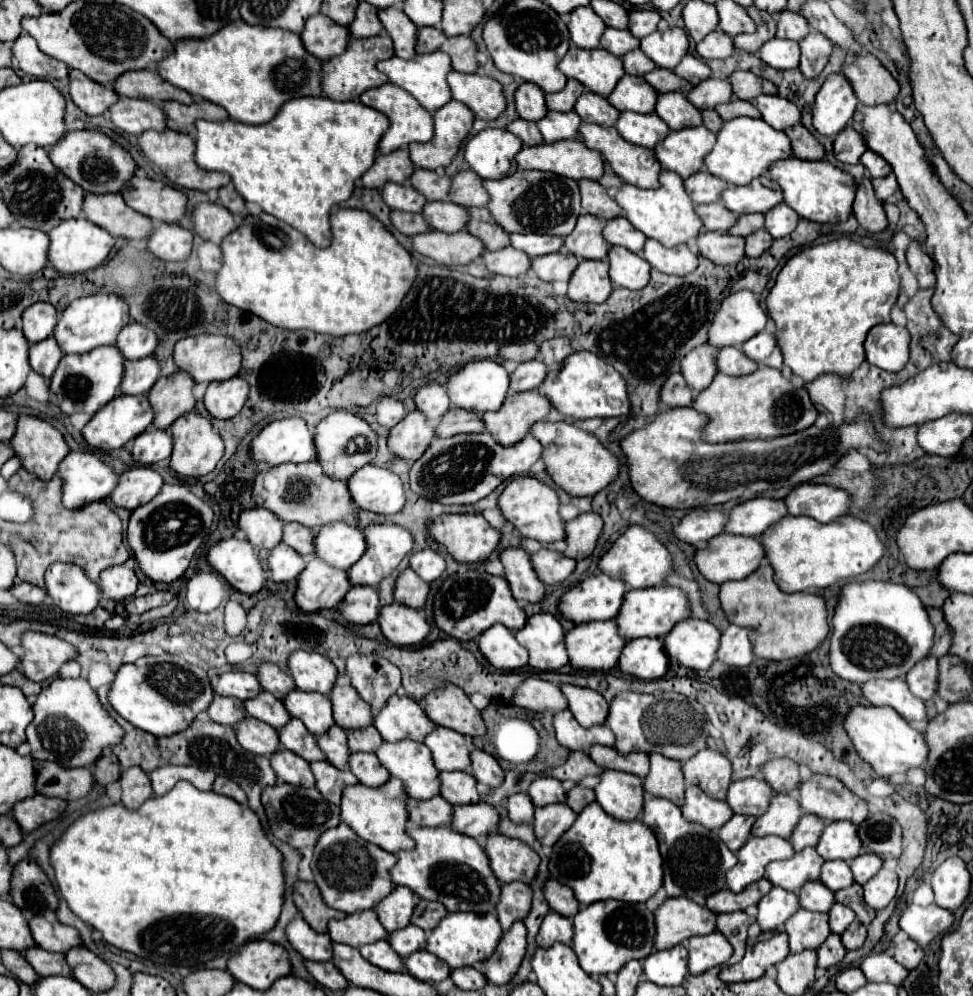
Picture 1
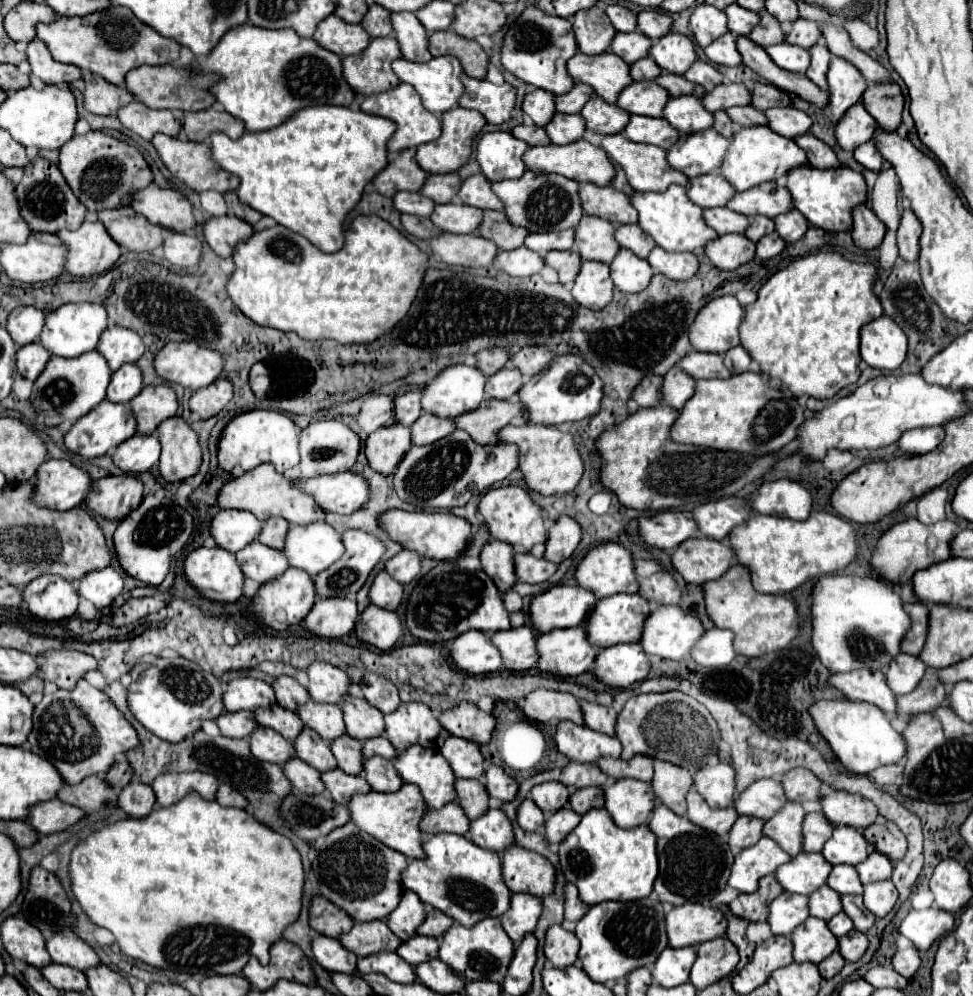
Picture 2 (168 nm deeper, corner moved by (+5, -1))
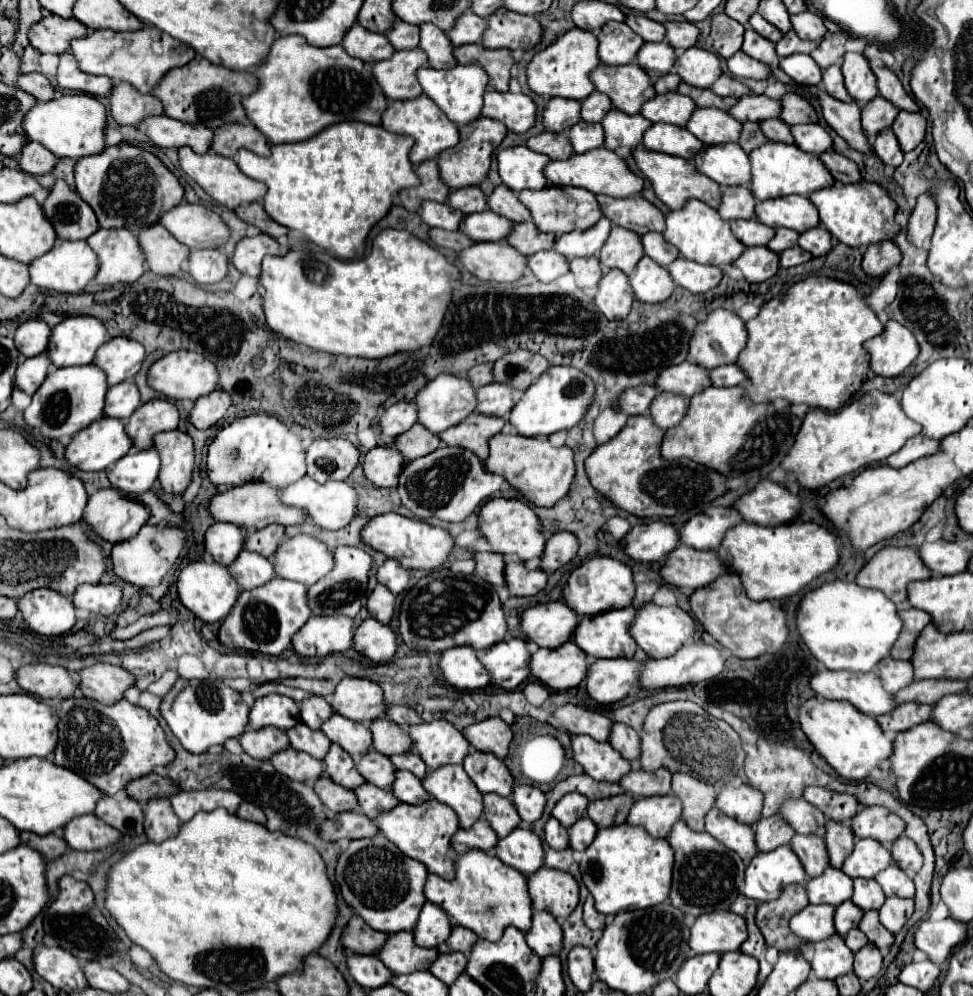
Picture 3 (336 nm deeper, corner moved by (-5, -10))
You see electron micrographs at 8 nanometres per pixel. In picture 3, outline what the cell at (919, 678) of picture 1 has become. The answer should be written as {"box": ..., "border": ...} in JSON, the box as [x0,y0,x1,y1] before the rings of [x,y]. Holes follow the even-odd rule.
{"box":[877,659,913,693],"border":[[[883,659],[877,667],[877,675],[883,679],[883,687],[889,693],[897,693],[901,687],[909,685],[913,677],[913,667],[909,661],[897,661],[897,659]]]}

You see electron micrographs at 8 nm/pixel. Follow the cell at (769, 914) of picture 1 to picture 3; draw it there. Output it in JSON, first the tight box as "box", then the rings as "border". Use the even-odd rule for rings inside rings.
{"box":[791,905,837,943],"border":[[[807,905],[791,919],[791,931],[811,943],[837,935],[835,931],[835,907],[831,905]]]}

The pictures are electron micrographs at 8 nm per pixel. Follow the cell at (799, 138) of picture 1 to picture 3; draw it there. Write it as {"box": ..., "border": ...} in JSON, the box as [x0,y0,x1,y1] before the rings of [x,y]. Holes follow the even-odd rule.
{"box":[819,149,861,183],"border":[[[833,149],[825,151],[823,155],[819,155],[819,159],[825,163],[825,167],[835,177],[835,181],[839,181],[839,183],[857,183],[857,181],[861,181],[859,167],[851,159],[839,155],[837,151],[833,151]]]}

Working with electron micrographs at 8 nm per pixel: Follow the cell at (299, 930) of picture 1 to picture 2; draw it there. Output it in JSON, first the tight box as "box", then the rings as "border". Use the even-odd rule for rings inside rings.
{"box":[311,936,357,974],"border":[[[315,936],[311,940],[311,950],[315,960],[329,972],[343,972],[343,974],[353,974],[355,972],[355,962],[357,956],[341,946],[337,938],[329,936]]]}

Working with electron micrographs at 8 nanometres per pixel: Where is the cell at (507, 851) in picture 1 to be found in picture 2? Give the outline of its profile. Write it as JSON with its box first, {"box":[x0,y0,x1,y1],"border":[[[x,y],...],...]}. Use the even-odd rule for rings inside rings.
{"box":[501,846,555,898],"border":[[[509,846],[501,852],[503,882],[511,892],[527,892],[543,898],[553,892],[555,868],[547,858],[521,846]]]}

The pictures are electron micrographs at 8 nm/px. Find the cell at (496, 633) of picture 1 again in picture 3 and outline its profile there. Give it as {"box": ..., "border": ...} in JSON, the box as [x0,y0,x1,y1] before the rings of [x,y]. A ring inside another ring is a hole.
{"box":[439,647,489,691],"border":[[[451,647],[441,653],[439,669],[443,681],[461,691],[475,691],[489,685],[489,675],[473,647]]]}

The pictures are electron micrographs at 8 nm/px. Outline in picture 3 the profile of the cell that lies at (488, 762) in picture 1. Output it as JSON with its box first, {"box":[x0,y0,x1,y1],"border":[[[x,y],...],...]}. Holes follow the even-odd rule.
{"box":[513,785,547,825],"border":[[[519,785],[513,789],[513,803],[519,811],[519,817],[525,823],[533,825],[537,819],[541,819],[547,797],[541,789],[537,789],[533,785]]]}

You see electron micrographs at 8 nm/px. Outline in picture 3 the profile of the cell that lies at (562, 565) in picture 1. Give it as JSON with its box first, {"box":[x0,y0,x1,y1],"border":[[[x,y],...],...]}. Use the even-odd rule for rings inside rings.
{"box":[505,561,547,597],"border":[[[505,561],[505,585],[511,595],[525,597],[525,595],[537,595],[547,583],[547,573],[541,569],[529,571],[523,563]]]}

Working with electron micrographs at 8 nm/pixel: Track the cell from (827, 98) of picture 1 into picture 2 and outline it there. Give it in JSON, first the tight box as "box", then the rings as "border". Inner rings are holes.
{"box":[827,58,867,122],"border":[[[833,58],[829,64],[827,72],[827,82],[829,82],[829,102],[827,110],[831,112],[833,122],[839,122],[841,116],[861,100],[861,94],[867,88],[865,78],[859,74],[855,66],[851,66],[843,58]]]}

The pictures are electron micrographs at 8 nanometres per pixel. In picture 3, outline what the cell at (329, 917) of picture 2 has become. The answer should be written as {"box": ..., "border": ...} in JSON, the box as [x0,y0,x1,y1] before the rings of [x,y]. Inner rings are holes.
{"box":[343,915,389,955],"border":[[[353,915],[349,921],[345,933],[343,933],[343,947],[347,947],[351,953],[367,953],[367,955],[377,955],[379,947],[383,947],[385,939],[389,939],[387,933],[371,929],[359,915]]]}

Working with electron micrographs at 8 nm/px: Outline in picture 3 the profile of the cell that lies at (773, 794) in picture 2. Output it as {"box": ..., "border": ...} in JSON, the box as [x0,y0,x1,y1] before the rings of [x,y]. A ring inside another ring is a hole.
{"box":[779,799,825,837],"border":[[[789,799],[783,803],[779,815],[791,823],[797,833],[803,835],[819,835],[823,837],[825,831],[825,815],[807,803],[805,799]]]}

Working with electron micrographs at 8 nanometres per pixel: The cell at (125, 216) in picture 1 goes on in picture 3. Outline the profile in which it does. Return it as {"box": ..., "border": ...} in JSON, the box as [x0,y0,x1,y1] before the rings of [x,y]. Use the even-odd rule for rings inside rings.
{"box":[139,223,189,275],"border":[[[161,223],[141,231],[139,243],[147,255],[149,269],[157,275],[177,275],[189,259],[189,247],[175,241]]]}

